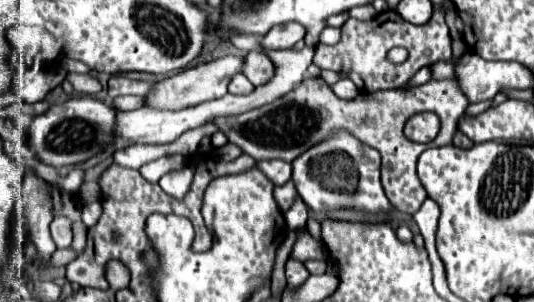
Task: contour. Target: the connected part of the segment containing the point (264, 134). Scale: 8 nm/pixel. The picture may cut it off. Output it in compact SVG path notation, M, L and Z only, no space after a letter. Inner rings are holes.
M456 78L446 80L430 80L422 86L400 88L400 90L378 90L372 94L358 94L356 100L338 98L324 80L304 80L292 92L274 100L272 104L264 104L240 116L228 116L228 120L214 120L220 130L228 136L230 142L238 144L242 152L250 154L256 160L296 160L304 150L332 138L336 132L346 130L356 136L362 144L372 146L382 156L382 186L392 202L392 206L400 212L414 214L422 200L428 196L424 186L416 176L416 160L418 156L436 146L452 144L456 134L458 118L470 106L466 94L462 92ZM418 112L436 112L442 120L440 134L436 140L428 144L416 144L408 140L402 132L408 118ZM254 124L254 134L252 134Z

